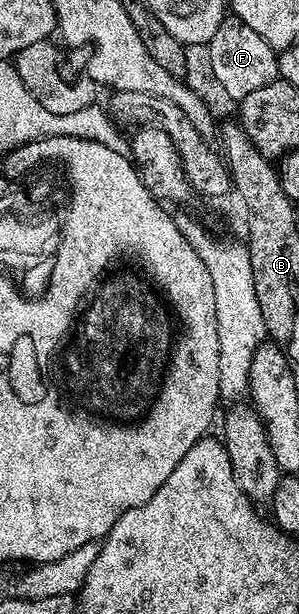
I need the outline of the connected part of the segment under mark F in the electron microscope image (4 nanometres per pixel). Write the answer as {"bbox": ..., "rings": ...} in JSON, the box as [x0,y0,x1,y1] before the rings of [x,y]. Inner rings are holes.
{"bbox":[205,17,279,101],"rings":[[[225,17],[221,25],[217,25],[217,33],[213,33],[205,51],[220,89],[232,101],[245,98],[253,93],[253,89],[261,89],[261,85],[269,85],[279,73],[279,55],[268,45],[265,37],[253,33],[253,29],[245,25],[245,21],[234,17]]]}

